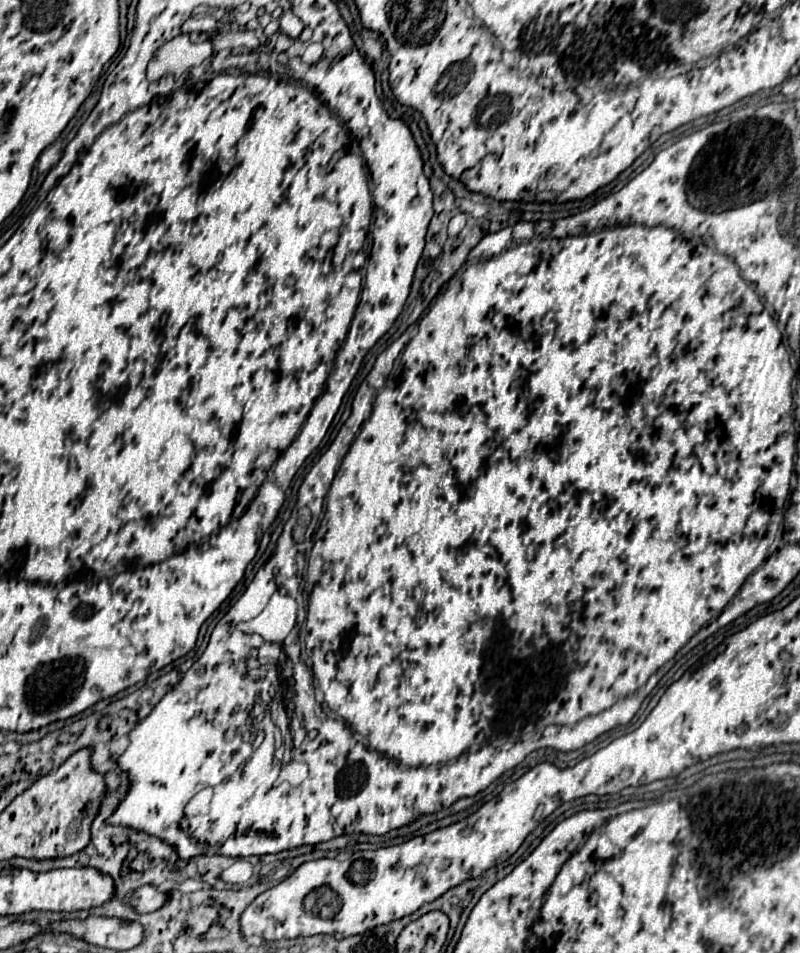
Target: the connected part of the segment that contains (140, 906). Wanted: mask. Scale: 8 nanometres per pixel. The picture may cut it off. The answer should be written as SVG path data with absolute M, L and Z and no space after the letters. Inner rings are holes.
M141 886L133 896L131 906L141 914L155 912L169 900L169 892L159 892L157 886Z

